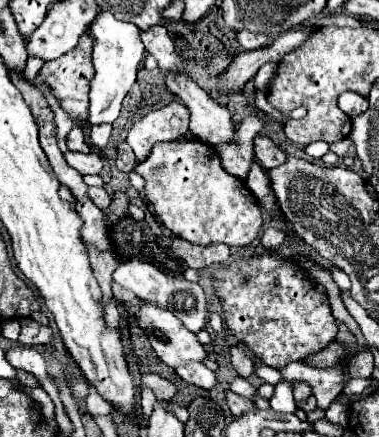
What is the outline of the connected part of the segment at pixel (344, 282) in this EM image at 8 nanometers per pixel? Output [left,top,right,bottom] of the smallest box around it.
[331,267,351,291]

